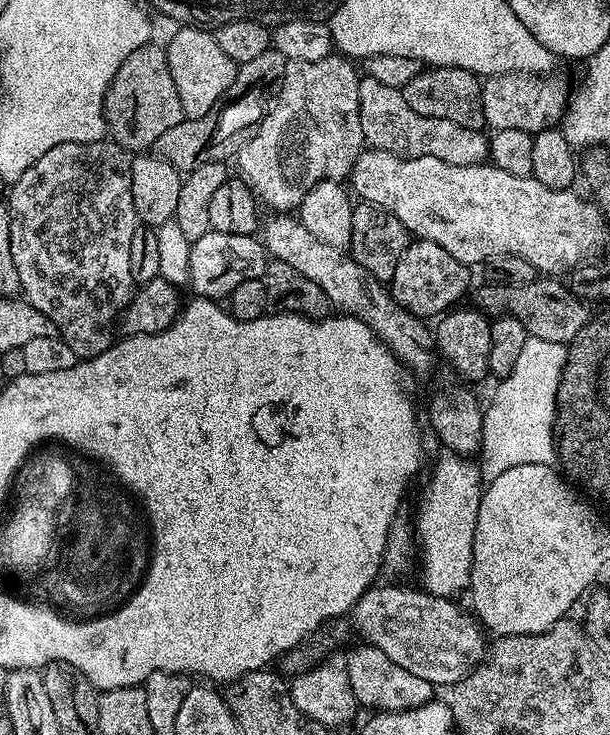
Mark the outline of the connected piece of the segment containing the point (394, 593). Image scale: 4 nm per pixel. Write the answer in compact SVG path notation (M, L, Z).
M373 586L358 598L350 619L359 639L382 650L390 662L410 670L414 678L426 678L433 686L451 686L470 675L484 659L485 633L471 615L464 616L455 599L435 596L419 587L380 587Z

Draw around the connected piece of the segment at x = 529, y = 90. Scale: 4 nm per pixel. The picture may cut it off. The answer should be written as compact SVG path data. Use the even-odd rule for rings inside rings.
M512 73L487 77L481 85L485 125L491 130L524 130L536 135L561 123L570 100L570 87L562 78Z

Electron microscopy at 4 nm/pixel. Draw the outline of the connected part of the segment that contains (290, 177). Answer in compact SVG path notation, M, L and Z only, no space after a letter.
M333 54L322 58L318 62L288 62L284 65L284 79L274 97L274 103L269 108L268 113L264 115L264 121L257 126L255 134L244 143L239 152L236 153L235 163L240 163L239 175L243 177L249 188L256 193L261 205L269 204L271 211L276 214L292 214L299 209L300 203L304 201L304 195L312 187L323 180L343 181L351 177L354 162L360 157L360 153L365 151L364 135L360 126L360 103L358 102L358 90L360 89L360 80L354 69L353 61L340 54Z

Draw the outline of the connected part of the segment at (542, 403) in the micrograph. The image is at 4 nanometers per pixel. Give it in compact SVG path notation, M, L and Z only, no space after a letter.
M529 336L514 370L491 389L496 396L490 414L484 414L483 434L478 453L477 468L481 481L504 472L506 466L528 465L528 460L548 460L550 448L550 420L552 420L552 395L560 391L560 379L568 349L558 342L542 342L542 338Z

